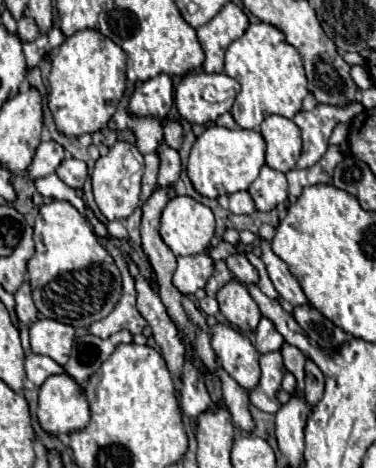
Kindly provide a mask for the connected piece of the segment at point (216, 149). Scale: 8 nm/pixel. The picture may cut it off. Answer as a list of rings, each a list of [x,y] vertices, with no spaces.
[[[208,126],[192,146],[186,172],[202,196],[218,198],[222,194],[234,194],[238,190],[248,190],[248,186],[256,180],[260,168],[264,166],[264,150],[264,138],[256,130],[228,130],[220,126]]]

